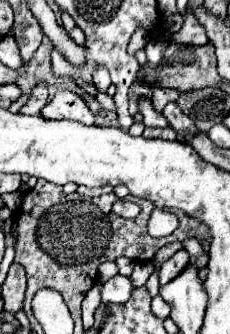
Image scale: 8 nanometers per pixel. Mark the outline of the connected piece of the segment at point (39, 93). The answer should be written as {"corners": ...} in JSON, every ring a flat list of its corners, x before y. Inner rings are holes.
{"corners":[[41,82,41,84,37,84,35,88,33,88,33,92,31,92,31,98,29,98,29,102,19,110,21,114,31,114,31,116,35,116,35,114,41,114,41,110,43,110,43,106,47,104,47,98,49,98,49,94,47,94,47,88,45,88,45,84]]}

